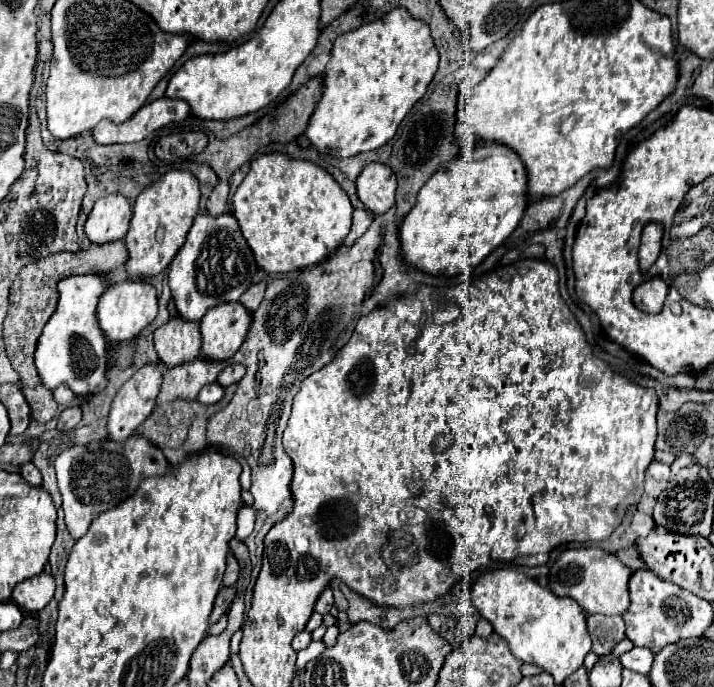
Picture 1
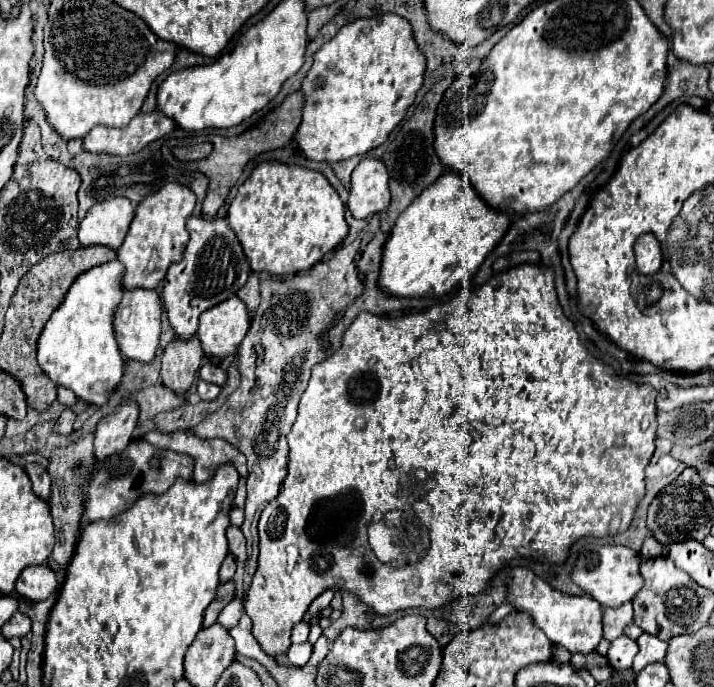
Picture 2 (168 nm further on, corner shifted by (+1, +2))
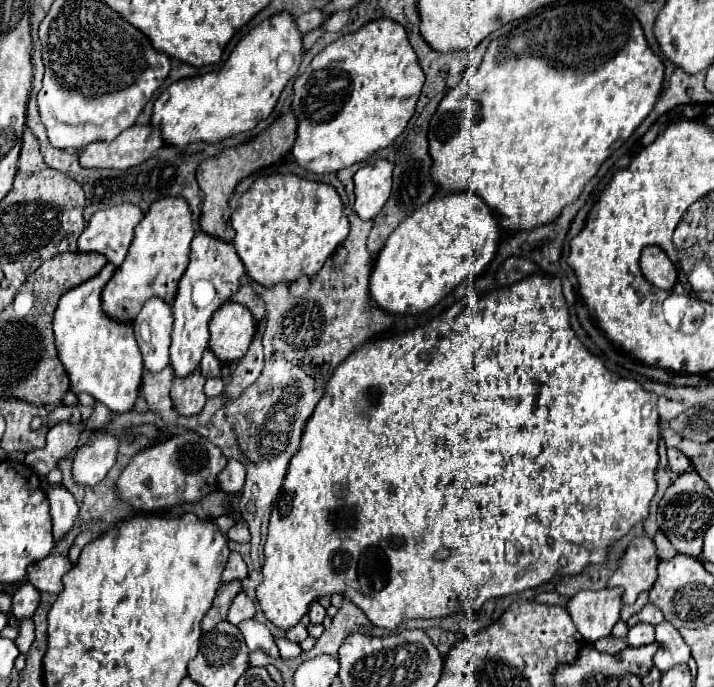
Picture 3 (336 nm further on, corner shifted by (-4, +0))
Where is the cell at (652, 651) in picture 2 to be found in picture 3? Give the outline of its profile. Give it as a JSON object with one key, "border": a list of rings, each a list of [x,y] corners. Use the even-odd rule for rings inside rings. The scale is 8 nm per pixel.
{"border":[[[663,621],[655,627],[655,641],[659,643],[659,651],[655,653],[655,667],[659,671],[667,671],[675,665],[683,665],[689,659],[689,647],[683,643],[683,637],[671,623]]]}

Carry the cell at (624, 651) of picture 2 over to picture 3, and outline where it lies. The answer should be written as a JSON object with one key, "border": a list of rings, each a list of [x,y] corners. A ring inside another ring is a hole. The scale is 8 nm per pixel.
{"border":[[[637,623],[637,625],[633,625],[629,629],[629,633],[627,633],[627,643],[635,643],[635,645],[639,645],[639,643],[653,643],[655,641],[653,629],[655,627],[649,625],[649,623]]]}

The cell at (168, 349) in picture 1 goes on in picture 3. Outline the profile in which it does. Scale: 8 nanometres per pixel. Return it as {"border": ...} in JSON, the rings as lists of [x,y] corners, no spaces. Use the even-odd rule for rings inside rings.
{"border":[[[195,369],[187,379],[175,379],[173,389],[171,389],[171,399],[179,415],[191,417],[199,415],[207,397],[203,393],[205,377],[201,375],[199,369]]]}

